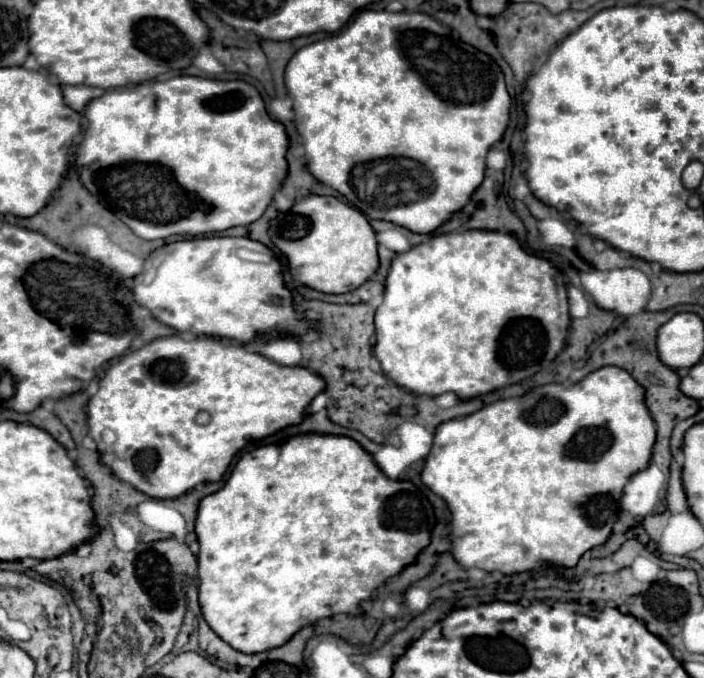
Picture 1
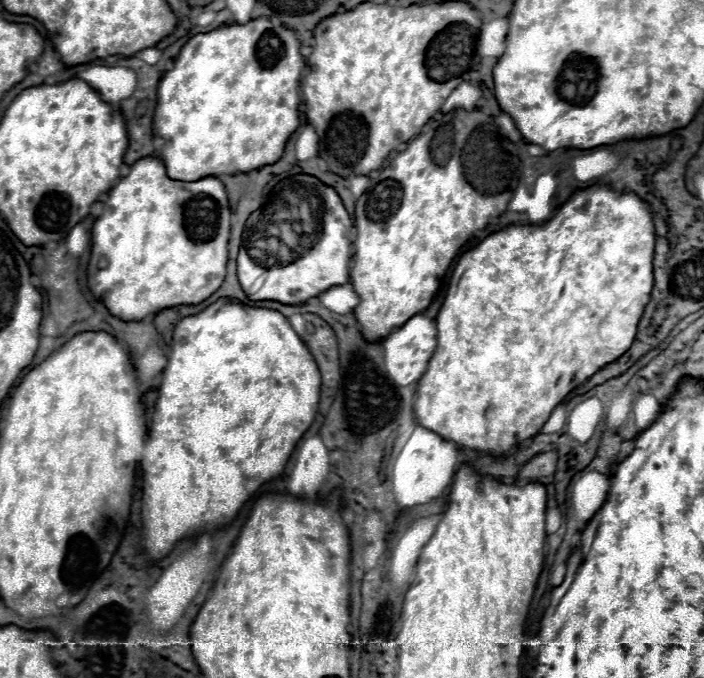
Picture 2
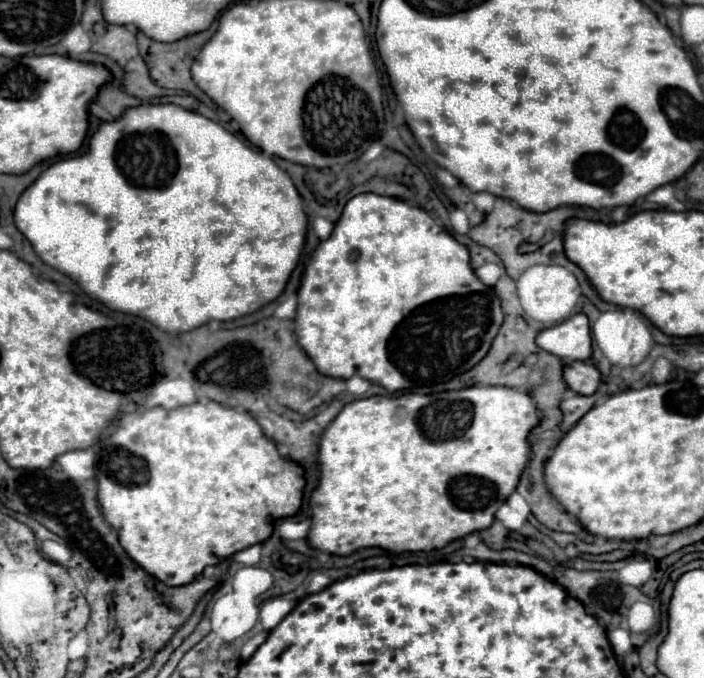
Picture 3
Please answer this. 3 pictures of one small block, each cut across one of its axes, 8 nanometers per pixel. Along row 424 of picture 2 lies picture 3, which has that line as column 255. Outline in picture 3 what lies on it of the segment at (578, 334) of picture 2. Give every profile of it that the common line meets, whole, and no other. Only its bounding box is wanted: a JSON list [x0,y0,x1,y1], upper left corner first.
[96,402,304,586]

